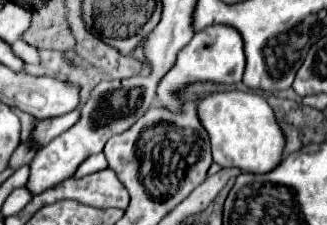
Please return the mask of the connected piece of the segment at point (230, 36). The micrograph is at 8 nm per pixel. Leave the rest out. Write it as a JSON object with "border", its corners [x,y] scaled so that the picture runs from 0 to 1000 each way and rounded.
{"border":[[[639,116],[609,133],[584,187],[541,240],[535,293],[498,338],[480,391],[480,471],[505,489],[529,489],[529,507],[554,507],[554,400],[590,364],[651,364],[651,373],[725,373],[737,364],[749,311],[749,231],[743,231],[743,169],[706,116]]]}

